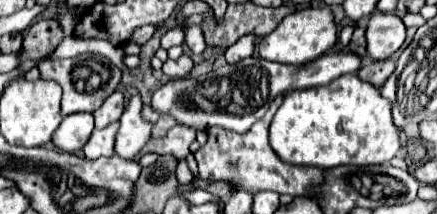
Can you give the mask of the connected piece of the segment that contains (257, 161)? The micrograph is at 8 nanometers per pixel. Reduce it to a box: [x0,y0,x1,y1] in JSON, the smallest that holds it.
[195,97,323,197]

